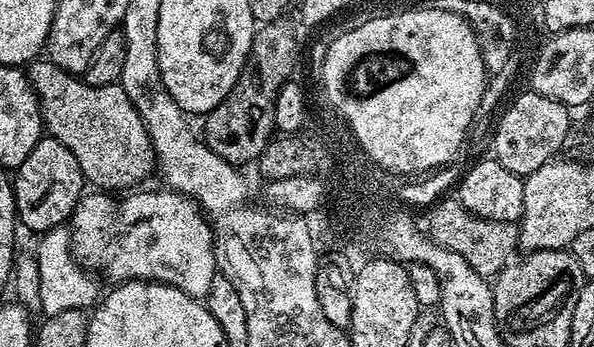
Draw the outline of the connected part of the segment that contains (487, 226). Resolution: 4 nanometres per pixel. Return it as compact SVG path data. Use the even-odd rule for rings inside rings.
M443 197L427 212L425 230L433 242L458 253L476 273L481 273L488 281L516 258L519 251L519 224L505 221L489 221L469 213L465 205L457 197Z

